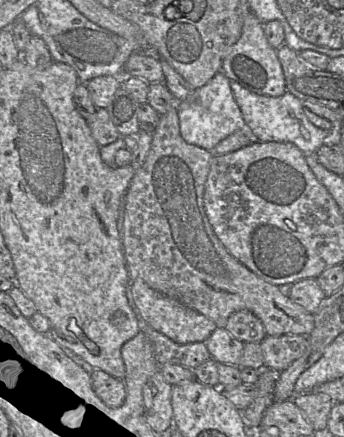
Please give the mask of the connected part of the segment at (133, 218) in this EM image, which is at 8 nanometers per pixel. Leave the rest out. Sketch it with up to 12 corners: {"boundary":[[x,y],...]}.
{"boundary":[[159,117],[124,196],[130,283],[224,328],[313,314],[238,262],[203,206],[212,152]]}

